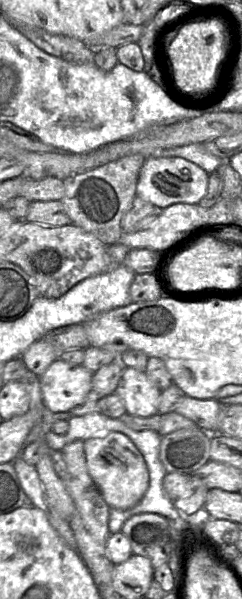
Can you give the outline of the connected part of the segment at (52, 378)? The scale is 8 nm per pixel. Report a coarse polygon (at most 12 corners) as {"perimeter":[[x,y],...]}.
{"perimeter":[[57,358],[39,377],[48,412],[70,412],[93,373]]}

